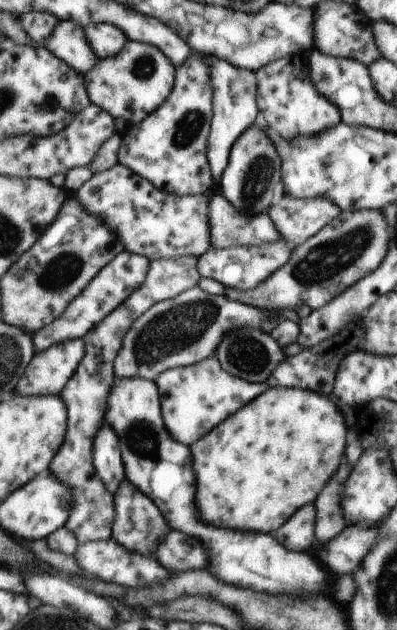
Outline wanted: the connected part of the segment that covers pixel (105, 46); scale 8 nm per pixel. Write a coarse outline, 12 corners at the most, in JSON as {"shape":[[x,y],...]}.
{"shape":[[90,24],[86,40],[99,59],[112,58],[129,38],[113,24]]}

